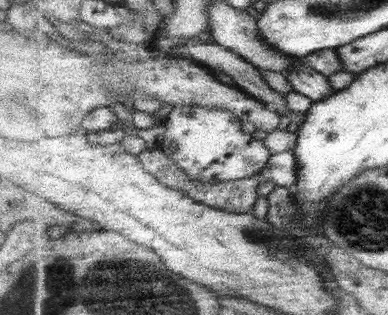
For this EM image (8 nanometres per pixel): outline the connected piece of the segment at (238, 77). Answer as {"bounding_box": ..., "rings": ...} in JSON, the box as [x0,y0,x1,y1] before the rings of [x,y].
{"bounding_box":[180,38,295,119],"rings":[[[198,38],[190,39],[187,43],[180,42],[181,54],[187,53],[191,55],[191,59],[199,64],[202,64],[211,71],[214,69],[221,69],[222,72],[225,72],[228,76],[233,78],[233,81],[237,84],[237,87],[245,92],[248,96],[251,96],[258,101],[262,101],[265,104],[275,104],[277,107],[276,111],[290,119],[295,116],[293,111],[287,107],[287,99],[283,93],[273,91],[273,88],[268,86],[268,83],[264,80],[262,72],[256,66],[253,66],[250,62],[247,62],[243,56],[234,54],[233,51],[220,46],[218,43],[214,43],[212,40],[207,40],[207,42],[202,42]]]}

